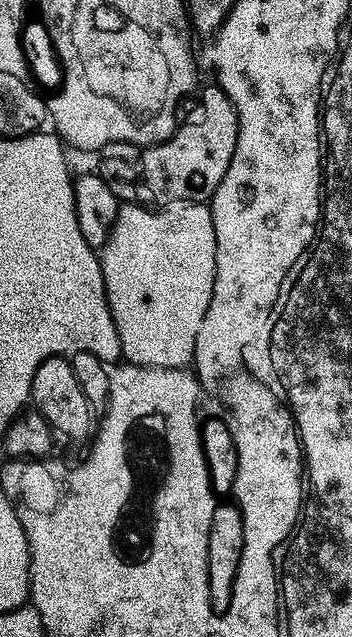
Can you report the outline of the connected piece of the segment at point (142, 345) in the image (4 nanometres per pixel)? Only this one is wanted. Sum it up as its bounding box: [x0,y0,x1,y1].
[99,204,217,370]

